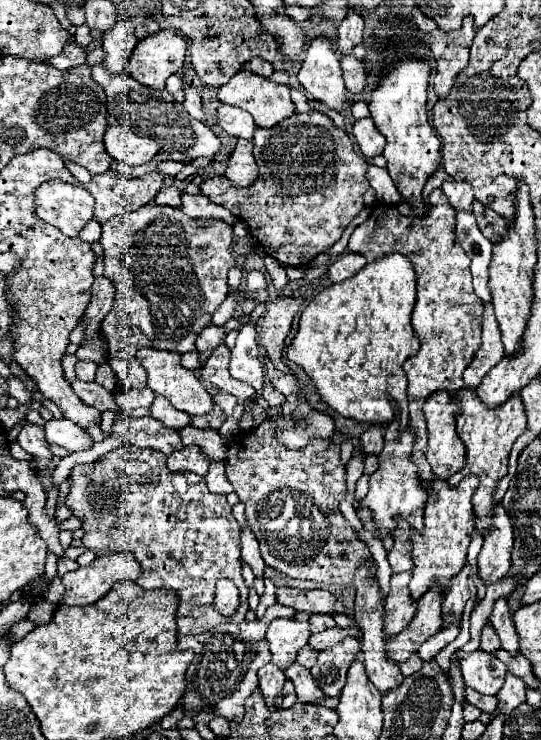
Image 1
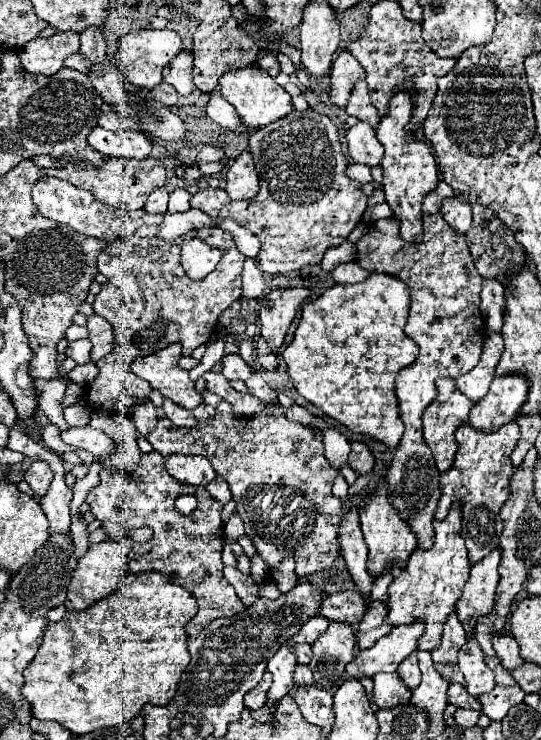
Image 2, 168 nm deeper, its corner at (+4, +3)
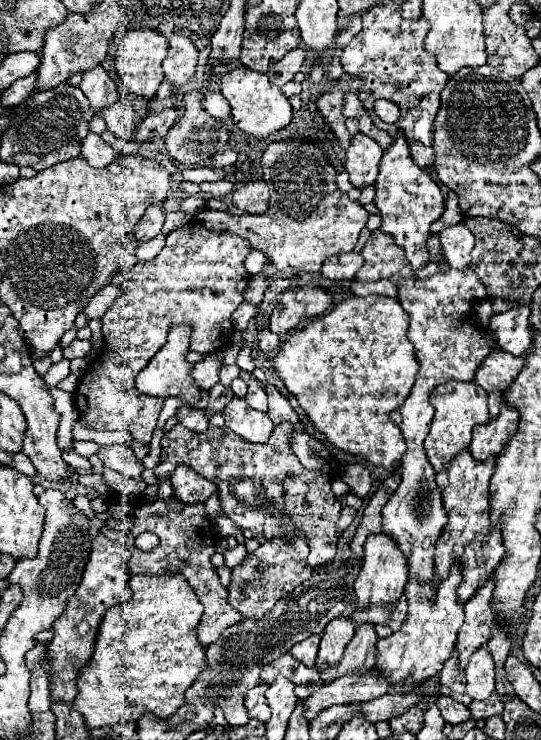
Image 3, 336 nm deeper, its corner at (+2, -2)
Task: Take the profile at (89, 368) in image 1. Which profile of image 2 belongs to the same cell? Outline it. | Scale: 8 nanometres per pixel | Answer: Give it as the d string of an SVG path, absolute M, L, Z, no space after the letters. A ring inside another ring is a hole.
M90 339L70 341L68 347L66 347L66 357L72 357L78 365L84 365L84 363L90 361L90 349L92 349Z

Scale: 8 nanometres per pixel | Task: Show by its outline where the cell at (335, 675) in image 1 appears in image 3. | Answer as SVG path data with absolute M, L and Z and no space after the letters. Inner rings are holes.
M338 616L322 632L318 656L316 656L316 668L320 674L332 674L336 672L336 666L344 654L346 644L352 640L352 634L356 630L356 624L352 618Z

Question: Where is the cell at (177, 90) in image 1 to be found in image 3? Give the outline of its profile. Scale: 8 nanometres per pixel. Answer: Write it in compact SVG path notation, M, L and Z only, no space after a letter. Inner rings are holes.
M162 110L160 114L150 114L138 124L134 140L146 142L152 138L164 138L166 132L172 128L174 120L176 120L176 110Z

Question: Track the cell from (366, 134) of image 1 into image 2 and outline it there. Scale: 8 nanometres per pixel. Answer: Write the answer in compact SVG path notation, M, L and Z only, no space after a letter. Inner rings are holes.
M358 121L354 127L348 129L346 133L346 143L348 143L348 155L354 163L366 165L366 167L376 167L382 161L382 145L376 139L376 131Z

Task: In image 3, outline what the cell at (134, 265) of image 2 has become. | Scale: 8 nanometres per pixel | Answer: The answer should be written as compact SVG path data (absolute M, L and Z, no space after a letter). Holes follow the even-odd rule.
M190 222L190 224L186 224L178 230L172 230L168 234L166 246L162 248L162 252L154 260L138 262L126 274L130 280L126 280L122 284L122 294L114 300L114 304L106 310L106 314L102 318L102 334L112 336L112 338L104 344L100 356L86 370L88 374L82 378L78 390L74 392L74 400L76 400L76 406L80 410L80 420L84 420L84 424L88 428L94 428L94 430L128 430L134 440L138 440L142 444L150 442L152 432L156 428L158 414L162 410L162 398L154 398L154 396L146 396L146 394L138 392L134 386L134 376L164 346L168 330L176 324L192 326L189 347L191 351L205 355L208 352L214 352L216 348L222 350L222 348L228 348L232 344L232 332L234 332L232 312L242 302L242 294L244 294L244 288L248 284L248 278L250 278L248 272L244 278L244 270L246 270L244 258L248 256L250 250L252 250L252 246L236 234L216 234L216 232L206 230L198 222Z

